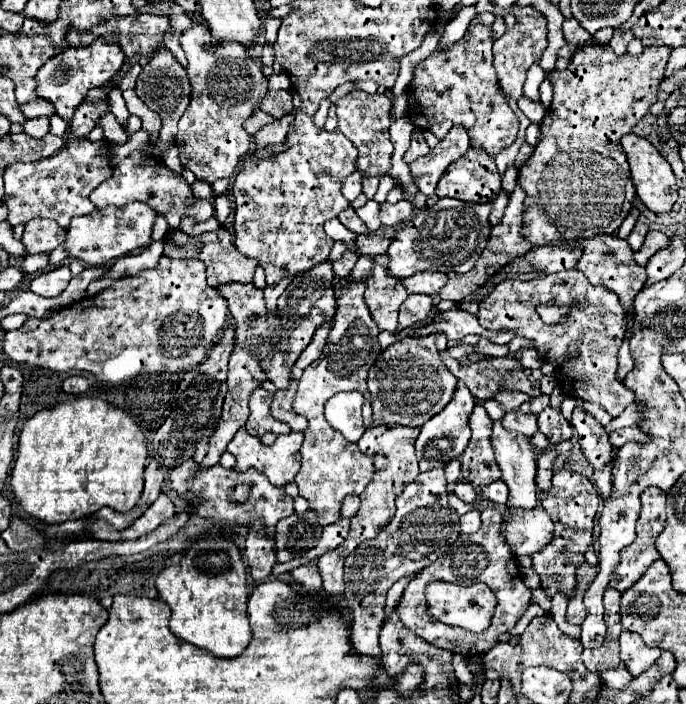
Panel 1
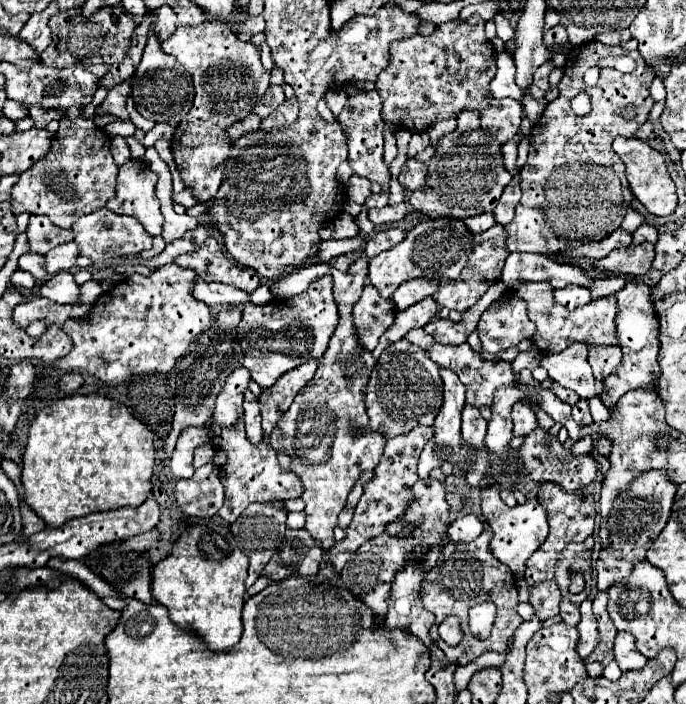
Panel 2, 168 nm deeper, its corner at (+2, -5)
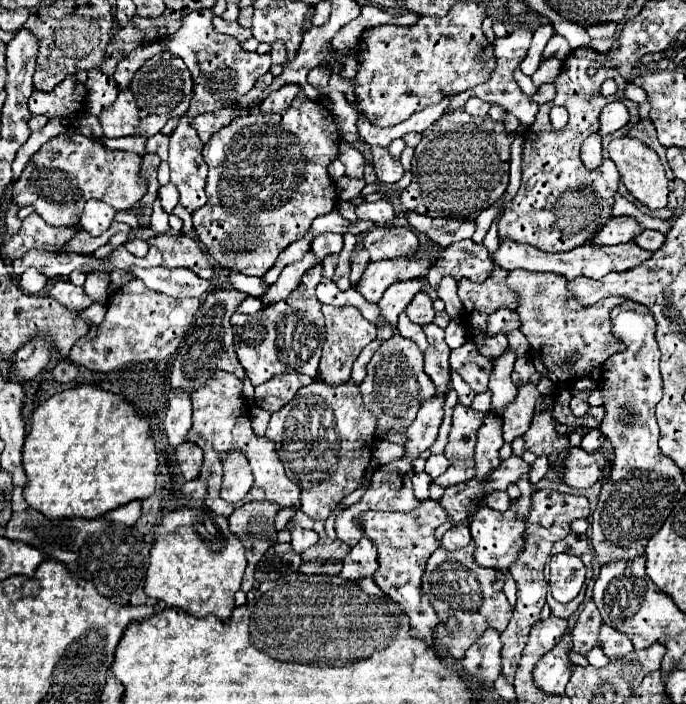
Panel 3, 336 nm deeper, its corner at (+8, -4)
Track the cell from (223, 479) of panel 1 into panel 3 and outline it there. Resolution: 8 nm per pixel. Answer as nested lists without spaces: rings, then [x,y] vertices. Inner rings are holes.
[[[174,390],[168,396],[168,408],[164,418],[164,430],[172,449],[186,442],[186,434],[192,428],[192,404],[186,392]]]

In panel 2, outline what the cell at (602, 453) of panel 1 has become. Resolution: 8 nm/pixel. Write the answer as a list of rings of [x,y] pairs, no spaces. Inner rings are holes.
[[[580,399],[574,407],[572,407],[572,419],[580,425],[590,425],[592,417],[590,417],[590,409],[588,409],[588,401]]]

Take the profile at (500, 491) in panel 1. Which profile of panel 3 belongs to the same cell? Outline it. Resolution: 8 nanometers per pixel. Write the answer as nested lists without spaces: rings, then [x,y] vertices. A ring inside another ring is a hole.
[[[496,490],[496,492],[488,494],[488,498],[486,498],[486,504],[488,504],[490,508],[494,508],[494,510],[500,510],[500,512],[504,512],[504,510],[508,510],[508,508],[510,508],[510,498],[508,498],[508,494],[506,494],[506,492],[502,492],[502,490]]]

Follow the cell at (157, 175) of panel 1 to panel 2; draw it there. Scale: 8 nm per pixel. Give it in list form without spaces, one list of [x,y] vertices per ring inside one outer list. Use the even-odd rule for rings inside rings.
[[[130,159],[130,163],[124,163],[120,167],[116,197],[106,203],[106,209],[118,215],[135,217],[144,225],[148,235],[156,237],[162,231],[164,217],[160,213],[154,185],[156,173],[150,173],[144,161]]]

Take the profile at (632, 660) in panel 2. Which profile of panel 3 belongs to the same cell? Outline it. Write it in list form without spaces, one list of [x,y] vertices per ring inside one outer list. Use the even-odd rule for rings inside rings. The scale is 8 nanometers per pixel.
[[[610,626],[600,628],[600,646],[608,658],[622,658],[634,650],[630,638]]]

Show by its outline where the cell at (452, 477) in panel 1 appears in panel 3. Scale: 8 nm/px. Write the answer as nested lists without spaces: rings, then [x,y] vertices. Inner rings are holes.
[[[432,454],[432,456],[426,460],[426,472],[428,472],[432,478],[440,476],[446,468],[448,468],[448,460],[446,460],[444,454],[438,454],[438,456]]]

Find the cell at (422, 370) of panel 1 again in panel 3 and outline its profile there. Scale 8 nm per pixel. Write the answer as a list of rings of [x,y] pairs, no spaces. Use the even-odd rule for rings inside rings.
[[[394,334],[372,356],[368,364],[368,374],[360,386],[360,394],[362,394],[364,408],[368,408],[378,420],[376,426],[378,440],[404,444],[406,428],[412,424],[416,410],[424,400],[430,400],[436,394],[436,388],[432,380],[428,380],[422,368],[422,352],[418,350],[418,346],[412,340]]]

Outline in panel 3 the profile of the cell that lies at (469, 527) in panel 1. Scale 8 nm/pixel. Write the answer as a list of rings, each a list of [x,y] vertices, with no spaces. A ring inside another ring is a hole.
[[[460,522],[460,524],[454,524],[448,532],[444,532],[444,536],[442,536],[442,548],[444,548],[444,550],[464,548],[470,540],[472,540],[472,536],[470,536],[468,524]]]

